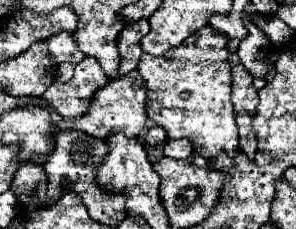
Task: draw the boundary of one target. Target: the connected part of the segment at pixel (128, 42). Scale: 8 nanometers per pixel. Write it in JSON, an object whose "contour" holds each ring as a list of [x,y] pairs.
{"contour":[[[140,19],[136,23],[126,23],[124,31],[120,31],[120,35],[116,39],[116,45],[120,51],[120,69],[116,73],[116,79],[124,77],[126,73],[130,73],[138,67],[138,59],[142,55],[142,49],[138,43],[148,31],[150,31],[150,25],[146,19]]]}

